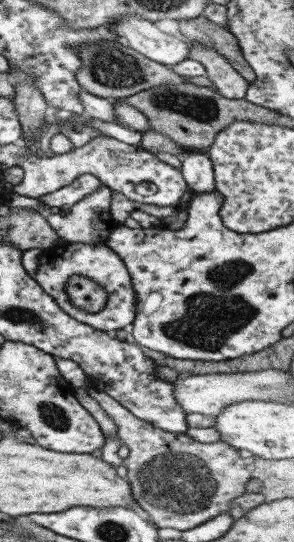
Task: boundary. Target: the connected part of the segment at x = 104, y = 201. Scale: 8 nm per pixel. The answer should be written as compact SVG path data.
M100 183L94 193L69 206L68 214L48 213L44 220L66 244L105 244L110 231L120 224L110 215L110 194L112 190Z

